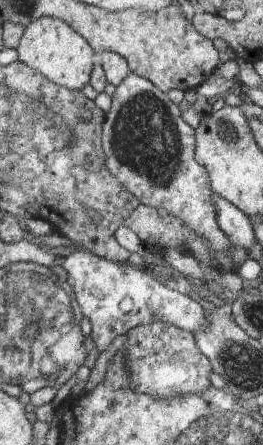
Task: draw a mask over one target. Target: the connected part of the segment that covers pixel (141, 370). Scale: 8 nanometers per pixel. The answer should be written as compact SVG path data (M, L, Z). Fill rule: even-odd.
M155 322L141 324L128 333L127 367L131 369L131 385L136 392L165 399L177 394L196 394L209 387L210 360L199 351L194 334L189 330Z

